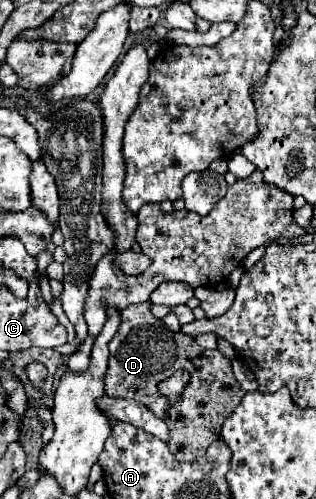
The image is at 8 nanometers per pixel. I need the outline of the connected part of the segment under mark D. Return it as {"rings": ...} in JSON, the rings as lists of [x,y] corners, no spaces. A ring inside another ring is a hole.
{"rings":[[[149,302],[133,304],[125,310],[121,310],[121,326],[113,340],[109,342],[109,370],[105,374],[105,394],[109,398],[131,398],[141,404],[145,404],[155,416],[159,416],[169,426],[169,450],[171,454],[181,462],[195,462],[199,456],[205,456],[207,446],[219,438],[223,420],[233,412],[233,408],[241,402],[243,392],[239,388],[239,382],[233,376],[231,362],[219,352],[219,350],[205,350],[195,340],[183,332],[171,332],[163,326],[159,318],[155,318],[149,312]],[[187,370],[191,374],[189,384],[181,392],[179,400],[175,404],[169,404],[169,400],[159,392],[157,384],[167,380],[173,372]]]}

